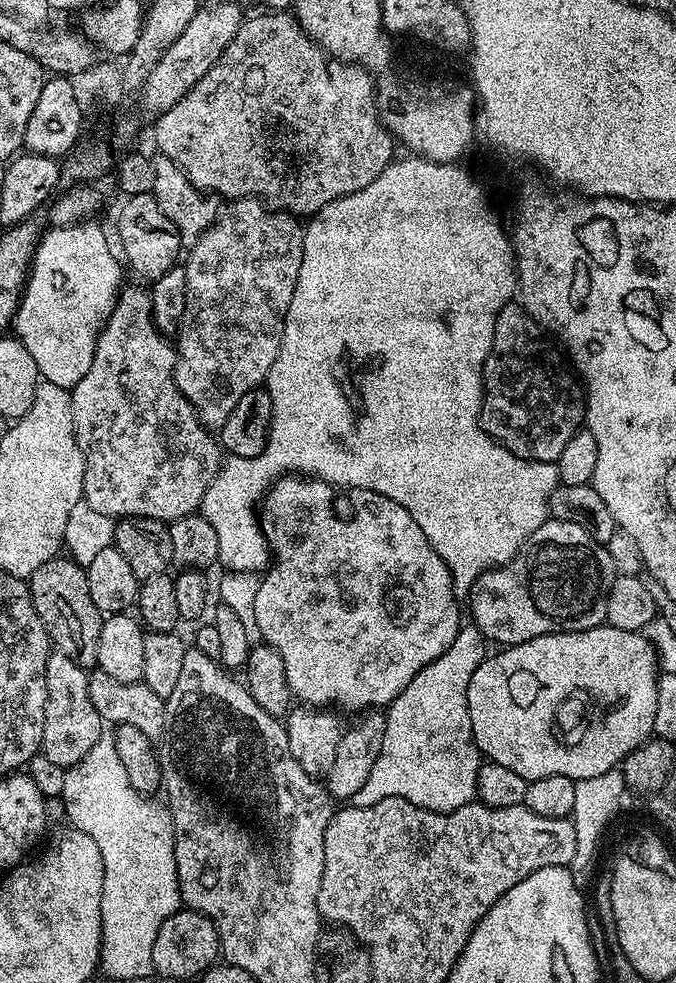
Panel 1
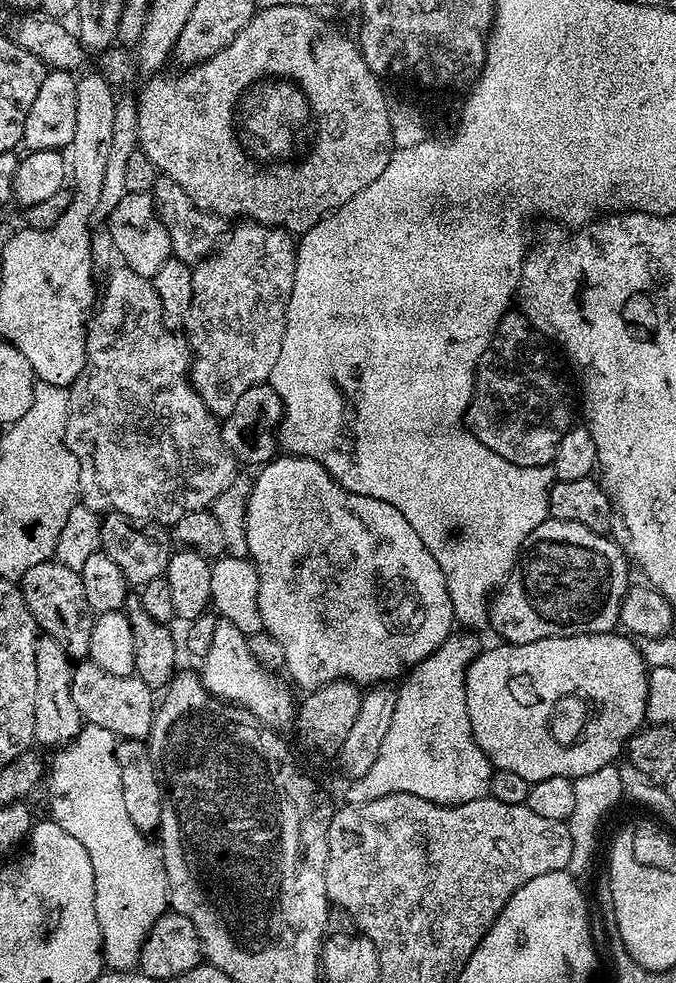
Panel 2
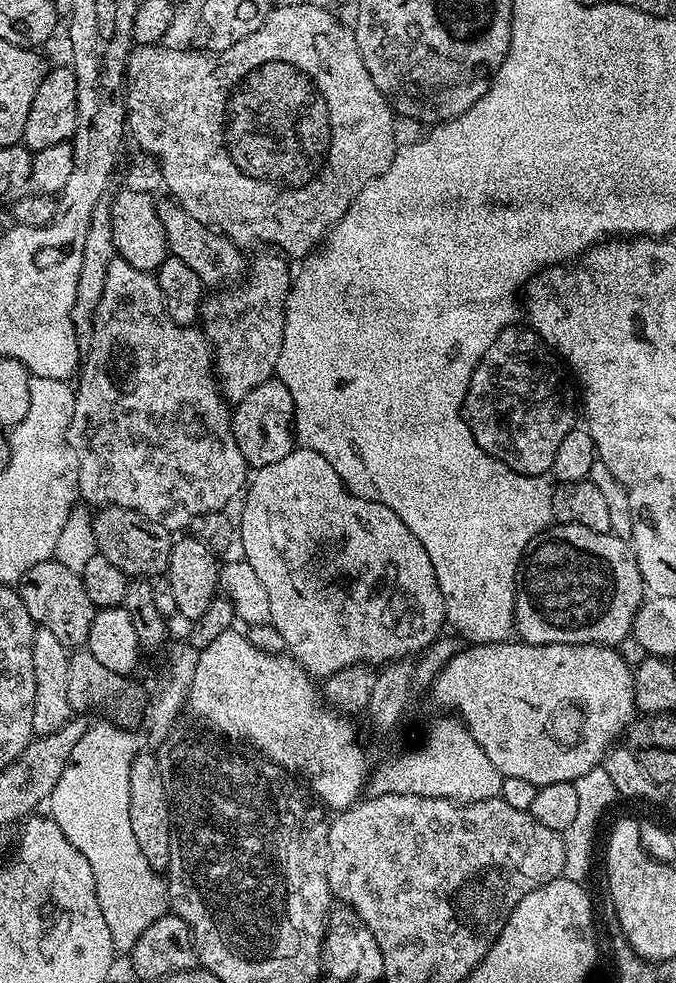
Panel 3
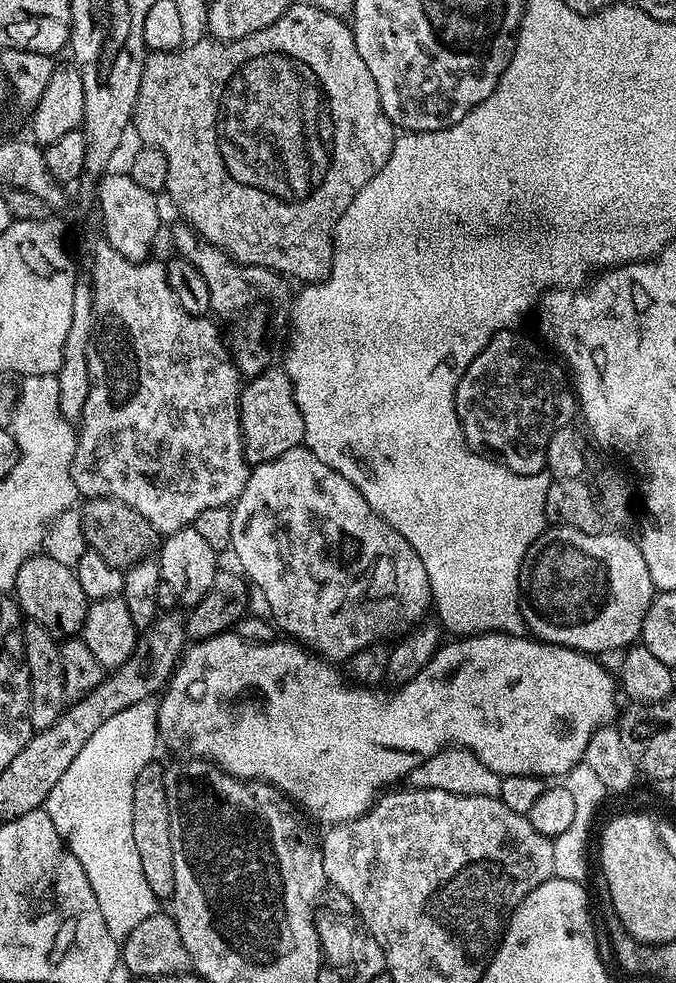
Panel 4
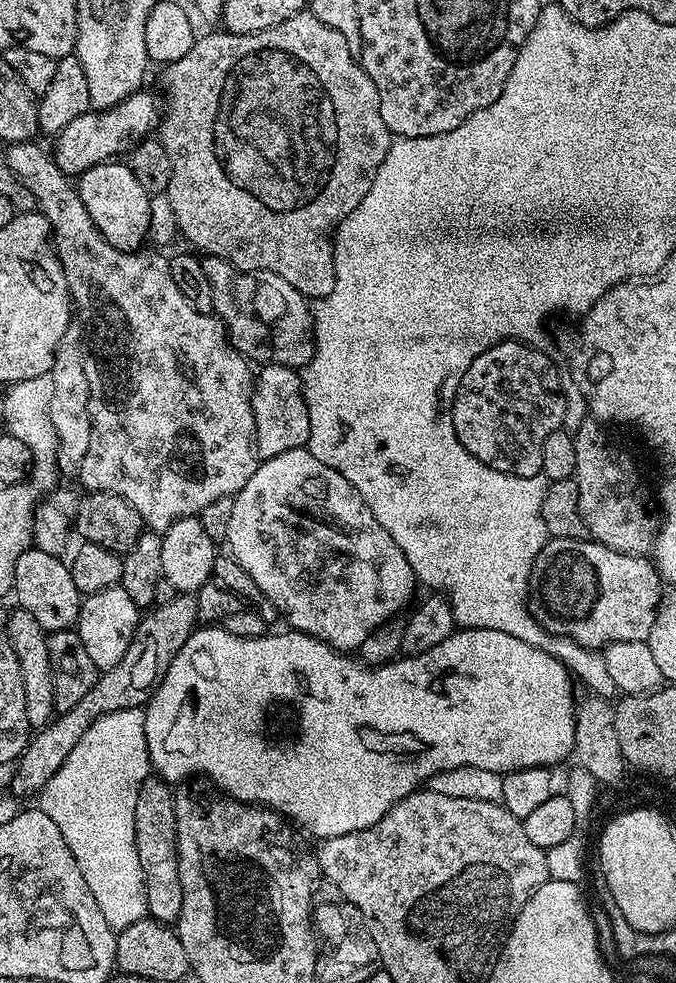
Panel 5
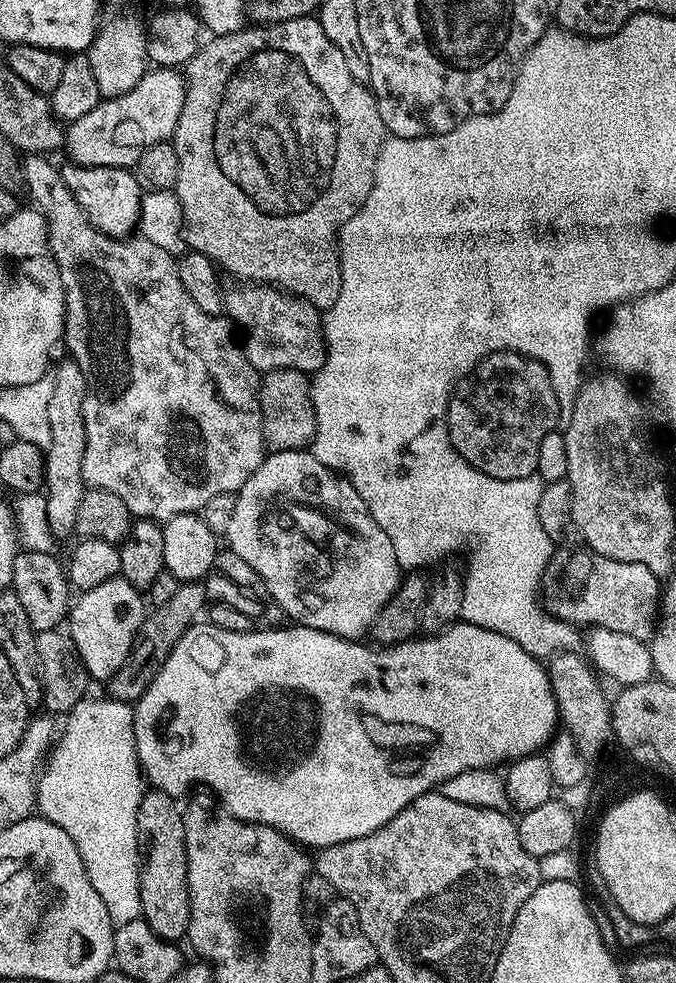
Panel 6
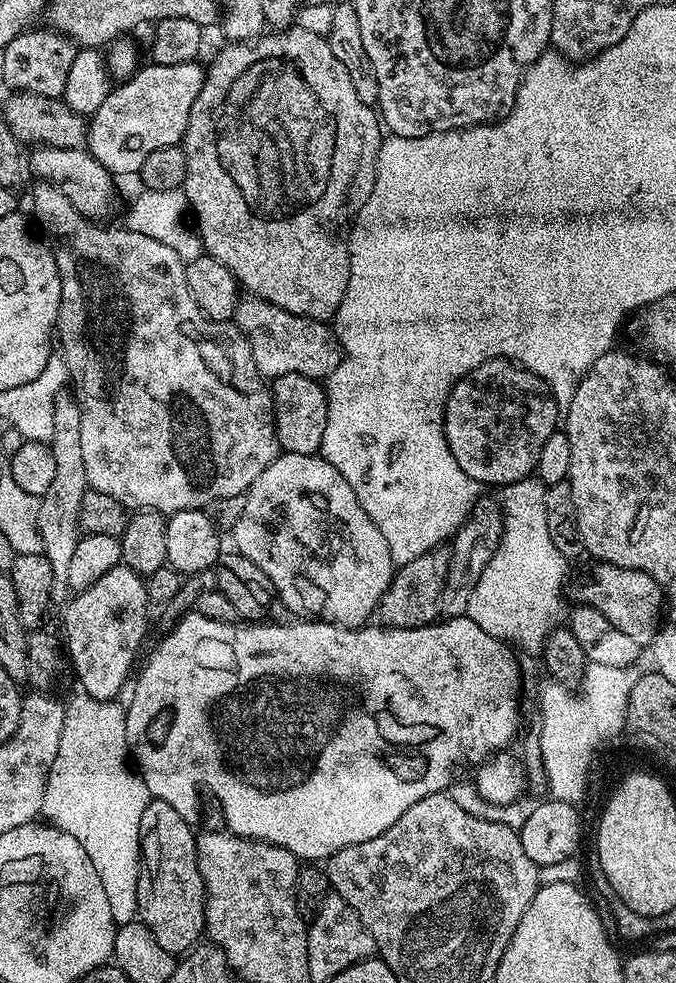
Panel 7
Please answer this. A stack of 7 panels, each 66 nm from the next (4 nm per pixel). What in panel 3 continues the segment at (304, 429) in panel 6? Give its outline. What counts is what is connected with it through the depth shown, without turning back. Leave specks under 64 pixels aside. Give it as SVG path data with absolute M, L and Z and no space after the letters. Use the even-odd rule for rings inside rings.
M273 378L262 382L262 386L254 386L246 398L235 401L231 414L234 442L238 442L238 450L242 450L249 469L265 468L292 452L296 411L294 398L290 398L290 390L282 381Z

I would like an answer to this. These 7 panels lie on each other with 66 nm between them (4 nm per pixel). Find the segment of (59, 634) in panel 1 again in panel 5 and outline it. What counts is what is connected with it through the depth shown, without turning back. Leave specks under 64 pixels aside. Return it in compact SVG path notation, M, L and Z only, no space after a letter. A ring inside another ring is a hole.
M35 546L27 548L18 558L18 566L14 566L15 603L30 614L34 614L34 622L44 628L45 633L67 632L75 625L80 616L82 594L78 586L74 586L74 578L70 574L68 564L60 561L61 557Z

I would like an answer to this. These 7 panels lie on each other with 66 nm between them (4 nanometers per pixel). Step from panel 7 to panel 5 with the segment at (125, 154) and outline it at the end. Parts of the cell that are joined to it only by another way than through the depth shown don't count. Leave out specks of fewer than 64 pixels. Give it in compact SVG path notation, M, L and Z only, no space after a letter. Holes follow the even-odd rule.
M147 90L135 92L130 98L115 104L112 108L83 112L55 137L54 155L58 170L62 170L62 174L69 178L78 178L94 165L119 157L116 156L119 152L127 153L137 142L155 133L161 119L161 101L157 97L155 100Z

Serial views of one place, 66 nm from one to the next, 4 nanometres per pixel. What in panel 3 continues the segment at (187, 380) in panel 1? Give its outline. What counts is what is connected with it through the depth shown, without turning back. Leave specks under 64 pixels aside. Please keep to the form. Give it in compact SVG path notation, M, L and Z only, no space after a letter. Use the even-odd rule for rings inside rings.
M272 250L251 257L246 275L239 284L227 290L205 295L200 304L199 327L212 345L214 375L220 385L220 395L229 402L246 398L254 386L273 379L278 354L282 354L284 333L284 303L292 286L293 273L288 273L289 261Z

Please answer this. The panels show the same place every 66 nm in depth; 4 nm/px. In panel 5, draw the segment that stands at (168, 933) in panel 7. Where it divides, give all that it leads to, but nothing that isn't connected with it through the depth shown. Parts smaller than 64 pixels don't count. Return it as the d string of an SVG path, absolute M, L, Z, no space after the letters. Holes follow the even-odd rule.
M149 778L142 782L138 790L138 802L134 806L134 842L138 850L138 862L142 866L148 916L169 926L175 925L182 910L182 882L178 878L173 795L173 789L165 781Z

